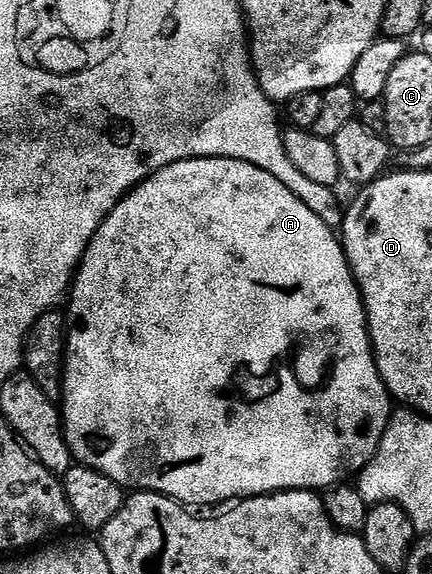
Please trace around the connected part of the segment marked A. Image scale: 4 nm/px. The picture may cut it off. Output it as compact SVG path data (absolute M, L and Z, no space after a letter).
M186 159L177 161L157 173L153 173L144 183L134 187L127 196L105 217L105 221L97 229L97 233L89 241L89 249L85 249L85 257L75 272L75 281L71 285L67 317L67 366L63 369L63 390L61 392L61 414L63 416L63 432L71 450L71 458L76 464L92 467L105 477L120 483L124 489L138 489L143 493L165 495L168 500L182 503L184 508L211 507L214 503L227 503L246 500L248 495L273 495L276 493L322 493L352 477L369 465L369 461L377 453L381 445L381 437L385 437L385 429L393 414L393 400L381 373L377 369L375 353L371 349L371 330L367 328L367 310L363 304L363 295L351 272L347 254L343 252L340 236L305 201L293 197L277 177L273 177L265 169L257 169L257 165L249 165L236 159Z

